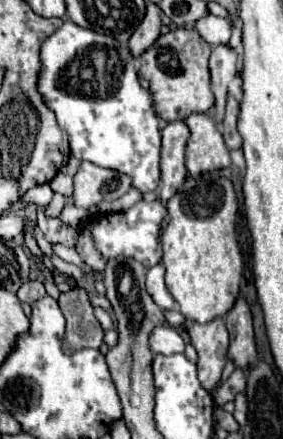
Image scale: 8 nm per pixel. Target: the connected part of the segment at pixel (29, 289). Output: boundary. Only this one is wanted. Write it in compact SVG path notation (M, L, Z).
M27 281L21 285L21 289L17 291L17 297L25 303L33 303L37 299L41 299L45 295L45 287L41 281Z

